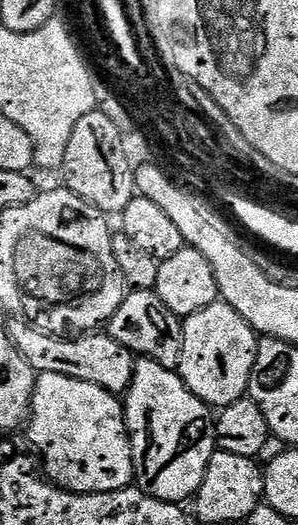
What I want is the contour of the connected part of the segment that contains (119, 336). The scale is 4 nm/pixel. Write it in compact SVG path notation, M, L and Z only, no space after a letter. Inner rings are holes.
M157 289L130 290L125 300L120 304L120 308L116 308L116 312L110 318L108 333L121 346L128 348L131 354L151 358L159 362L164 368L177 370L182 355L182 324L183 319L174 314L172 308L168 308L168 304L164 304L164 300L160 300Z

